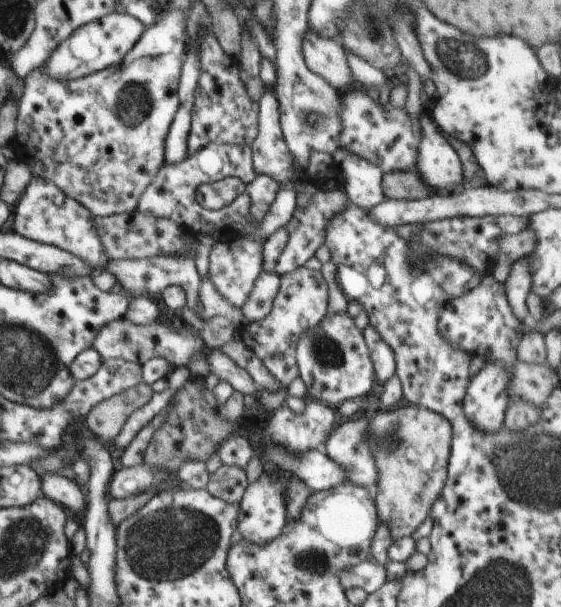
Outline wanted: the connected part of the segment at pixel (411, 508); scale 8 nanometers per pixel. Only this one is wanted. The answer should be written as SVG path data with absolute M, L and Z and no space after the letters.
M416 404L399 409L379 409L370 419L365 439L369 439L369 449L377 465L377 494L375 497L378 521L385 523L393 540L413 535L417 527L427 519L431 505L435 503L447 481L447 467L451 455L453 436L451 422L440 413Z

